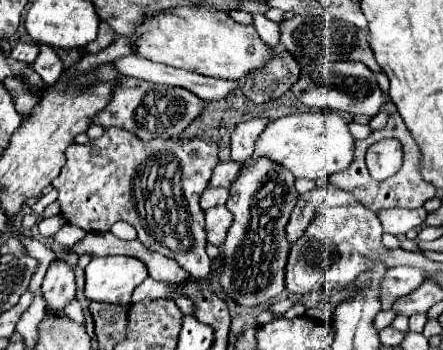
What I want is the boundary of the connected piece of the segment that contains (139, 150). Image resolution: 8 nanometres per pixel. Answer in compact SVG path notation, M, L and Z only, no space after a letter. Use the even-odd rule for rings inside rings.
M110 127L106 133L86 145L72 145L66 151L66 165L62 173L52 181L58 191L60 215L66 223L86 231L100 233L110 231L116 221L126 221L138 231L138 241L150 251L162 253L192 277L204 277L210 271L210 257L206 255L206 231L204 231L204 211L200 209L200 195L210 181L212 169L218 163L218 147L206 139L152 139L142 141L130 131ZM172 191L174 191L174 229L172 229Z

